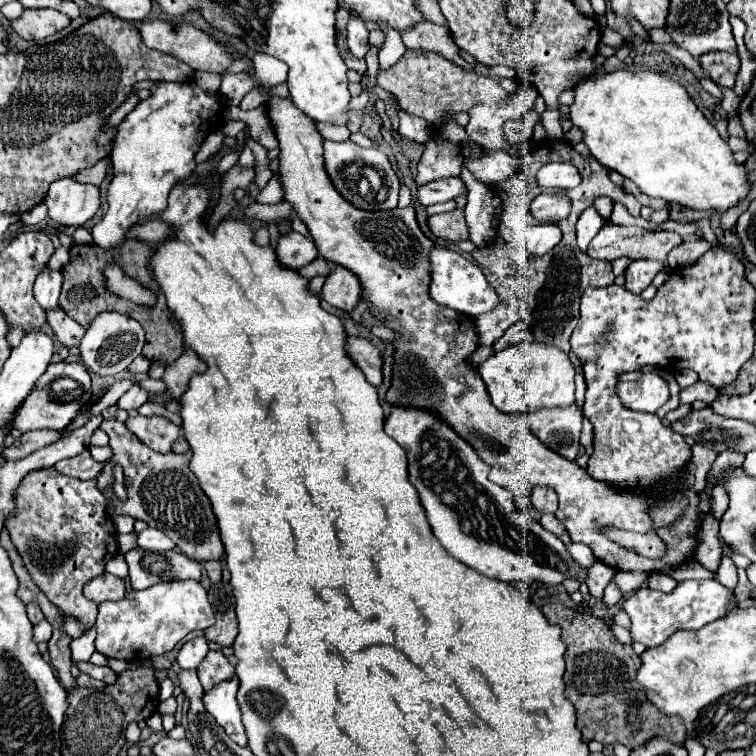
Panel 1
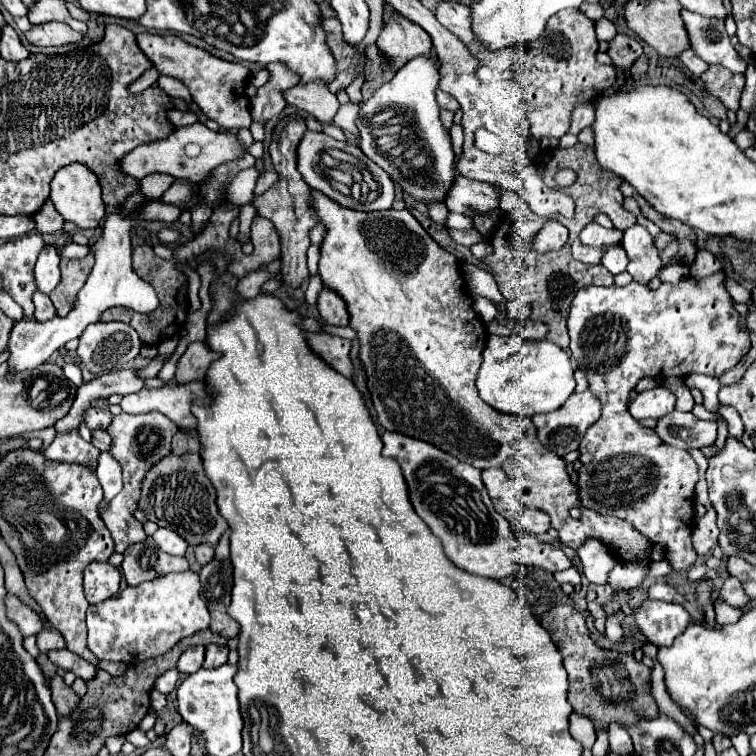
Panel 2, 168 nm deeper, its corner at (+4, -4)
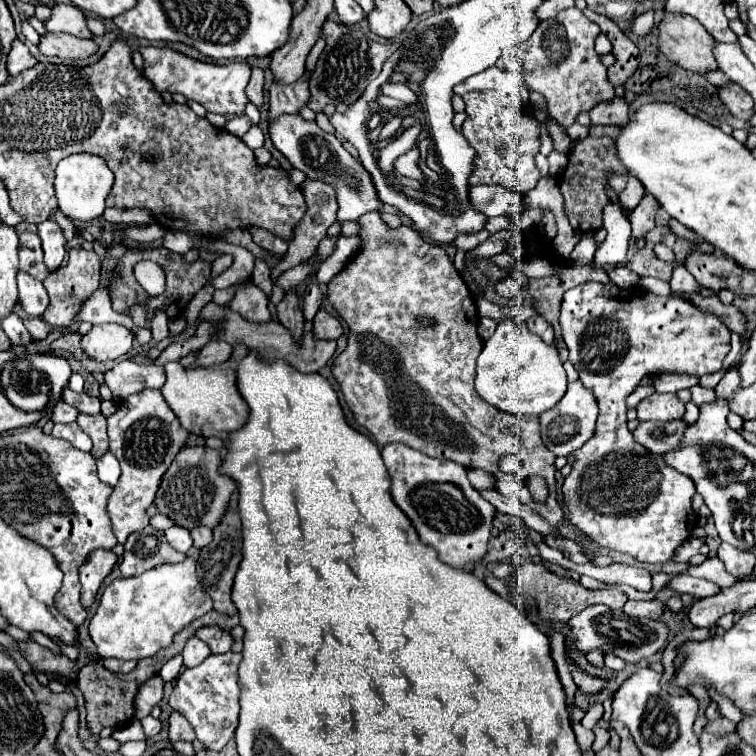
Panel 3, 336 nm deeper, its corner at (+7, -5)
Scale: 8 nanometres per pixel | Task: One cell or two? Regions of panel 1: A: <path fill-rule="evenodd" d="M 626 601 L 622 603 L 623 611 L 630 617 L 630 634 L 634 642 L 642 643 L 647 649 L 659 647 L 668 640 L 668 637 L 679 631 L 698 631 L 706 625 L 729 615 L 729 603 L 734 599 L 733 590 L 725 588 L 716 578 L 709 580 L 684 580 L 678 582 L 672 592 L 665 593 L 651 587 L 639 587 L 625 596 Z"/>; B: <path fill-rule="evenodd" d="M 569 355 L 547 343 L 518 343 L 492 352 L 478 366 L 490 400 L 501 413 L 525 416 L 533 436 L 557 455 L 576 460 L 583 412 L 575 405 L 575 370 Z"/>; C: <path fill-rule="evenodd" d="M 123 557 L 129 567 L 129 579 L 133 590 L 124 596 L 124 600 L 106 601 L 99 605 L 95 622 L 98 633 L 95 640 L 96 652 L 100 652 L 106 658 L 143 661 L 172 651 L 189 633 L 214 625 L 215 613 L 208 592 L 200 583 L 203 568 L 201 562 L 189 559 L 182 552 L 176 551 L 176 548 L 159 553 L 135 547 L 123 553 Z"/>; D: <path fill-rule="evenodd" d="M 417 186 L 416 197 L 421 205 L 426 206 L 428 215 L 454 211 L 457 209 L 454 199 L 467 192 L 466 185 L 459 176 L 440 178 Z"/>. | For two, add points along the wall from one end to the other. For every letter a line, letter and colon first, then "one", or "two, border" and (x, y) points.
A: one
B: two, border (574, 404), (563, 407), (540, 408), (524, 415)
C: two, border (199, 582), (191, 578), (169, 580), (157, 582), (146, 588), (133, 590)
D: two, border (453, 200), (446, 200), (426, 206)

